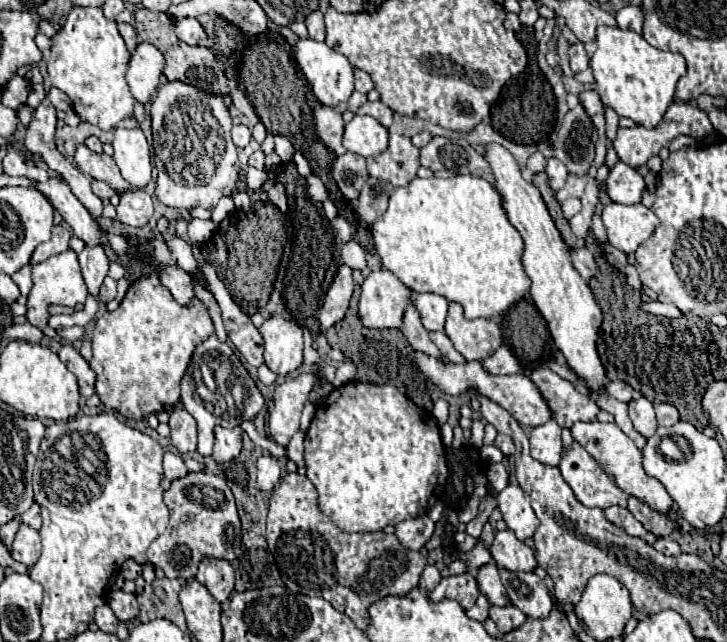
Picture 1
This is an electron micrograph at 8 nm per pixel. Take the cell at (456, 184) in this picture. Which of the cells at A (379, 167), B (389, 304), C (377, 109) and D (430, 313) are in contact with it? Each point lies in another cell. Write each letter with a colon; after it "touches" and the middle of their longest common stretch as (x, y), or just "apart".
A: touches (407, 183)
B: touches (399, 279)
C: apart
D: touches (435, 294)

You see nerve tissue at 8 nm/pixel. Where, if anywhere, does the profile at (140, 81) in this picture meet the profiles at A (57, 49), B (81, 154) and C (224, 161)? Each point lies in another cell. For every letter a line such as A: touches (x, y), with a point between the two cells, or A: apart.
A: touches (127, 81)
B: apart
C: touches (155, 92)

